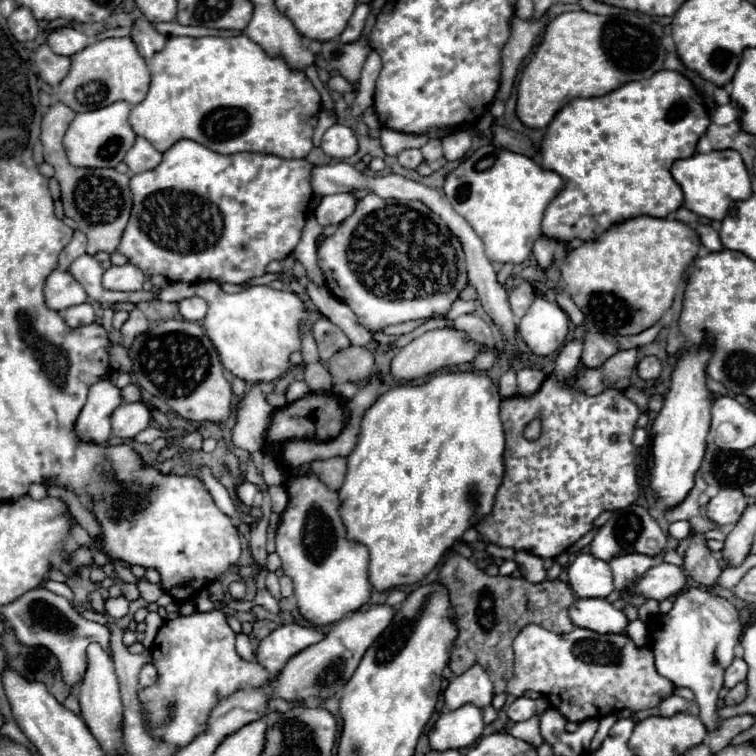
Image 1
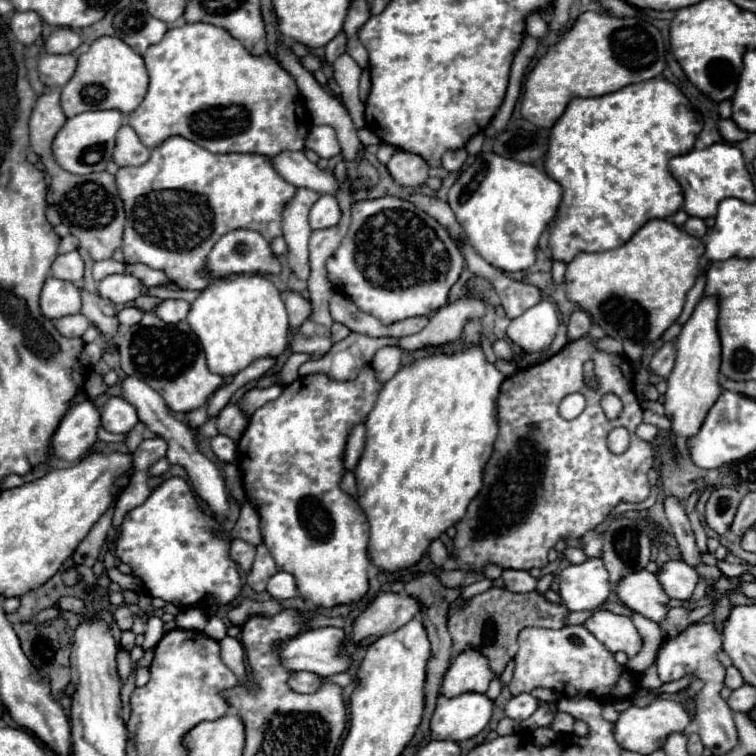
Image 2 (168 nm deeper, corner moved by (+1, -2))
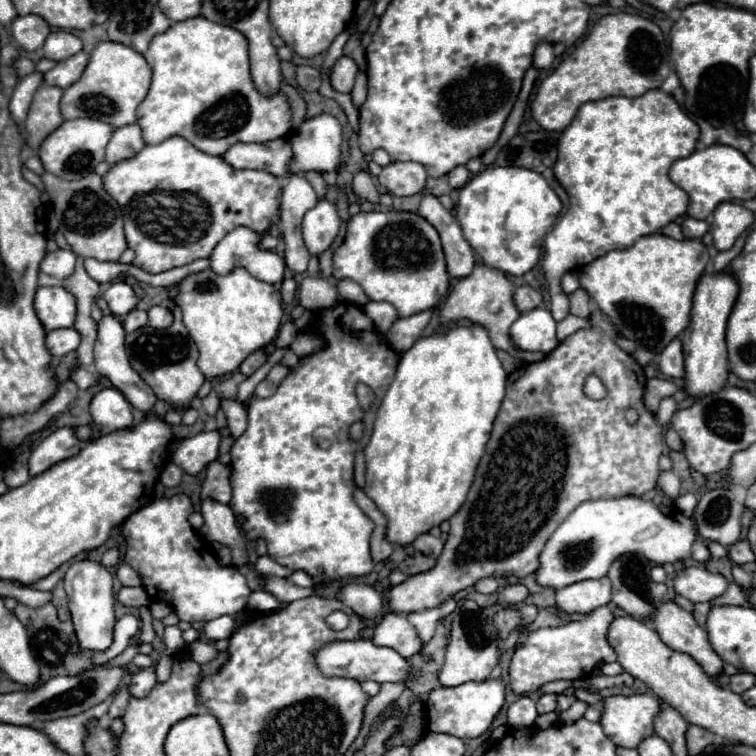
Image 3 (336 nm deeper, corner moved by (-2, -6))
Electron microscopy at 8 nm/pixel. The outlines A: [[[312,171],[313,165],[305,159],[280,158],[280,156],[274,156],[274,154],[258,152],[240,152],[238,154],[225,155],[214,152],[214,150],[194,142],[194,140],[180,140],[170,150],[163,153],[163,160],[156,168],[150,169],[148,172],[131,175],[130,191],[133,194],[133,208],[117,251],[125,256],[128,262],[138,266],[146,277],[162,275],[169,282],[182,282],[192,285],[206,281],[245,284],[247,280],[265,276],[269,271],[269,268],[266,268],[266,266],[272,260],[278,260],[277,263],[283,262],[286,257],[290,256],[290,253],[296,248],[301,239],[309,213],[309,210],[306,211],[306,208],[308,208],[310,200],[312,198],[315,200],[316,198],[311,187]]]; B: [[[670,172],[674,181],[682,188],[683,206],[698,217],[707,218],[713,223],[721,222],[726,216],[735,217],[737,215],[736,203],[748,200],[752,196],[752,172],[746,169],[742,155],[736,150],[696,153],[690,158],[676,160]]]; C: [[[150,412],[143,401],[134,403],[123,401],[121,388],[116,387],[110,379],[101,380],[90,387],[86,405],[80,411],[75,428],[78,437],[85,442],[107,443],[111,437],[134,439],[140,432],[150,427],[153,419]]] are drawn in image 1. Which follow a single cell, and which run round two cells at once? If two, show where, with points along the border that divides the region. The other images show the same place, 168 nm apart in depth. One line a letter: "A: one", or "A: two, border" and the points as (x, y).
A: one
B: one
C: two, border (123, 403), (110, 416), (112, 436)

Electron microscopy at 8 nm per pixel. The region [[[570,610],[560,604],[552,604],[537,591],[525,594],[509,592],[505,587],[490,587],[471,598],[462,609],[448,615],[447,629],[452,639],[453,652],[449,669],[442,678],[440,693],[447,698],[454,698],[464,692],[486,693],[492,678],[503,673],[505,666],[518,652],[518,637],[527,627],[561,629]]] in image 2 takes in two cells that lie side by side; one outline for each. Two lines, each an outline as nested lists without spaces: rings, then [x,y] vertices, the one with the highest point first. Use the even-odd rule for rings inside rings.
[[[490,587],[471,598],[462,609],[448,615],[447,629],[452,639],[453,656],[468,647],[478,650],[489,659],[494,675],[503,673],[505,666],[518,652],[518,637],[527,627],[561,629],[570,610],[560,604],[552,604],[537,591],[525,594],[509,592],[505,587]]]
[[[468,647],[457,656],[452,656],[449,669],[442,678],[440,693],[447,698],[464,692],[486,693],[494,676],[489,659]]]

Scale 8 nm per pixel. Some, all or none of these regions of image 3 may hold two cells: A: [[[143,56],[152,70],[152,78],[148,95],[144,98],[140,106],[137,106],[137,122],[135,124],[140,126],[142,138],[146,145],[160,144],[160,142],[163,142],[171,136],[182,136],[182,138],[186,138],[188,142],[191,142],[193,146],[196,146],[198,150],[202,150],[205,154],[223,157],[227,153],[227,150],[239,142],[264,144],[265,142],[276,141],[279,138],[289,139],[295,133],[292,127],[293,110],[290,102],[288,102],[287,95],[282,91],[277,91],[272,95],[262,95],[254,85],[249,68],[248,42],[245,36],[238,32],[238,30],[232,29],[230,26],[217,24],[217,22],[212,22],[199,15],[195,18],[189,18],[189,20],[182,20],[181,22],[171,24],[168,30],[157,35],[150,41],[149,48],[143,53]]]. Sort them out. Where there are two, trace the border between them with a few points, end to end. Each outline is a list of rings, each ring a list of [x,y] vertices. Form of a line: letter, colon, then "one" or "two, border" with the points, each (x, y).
A: one

